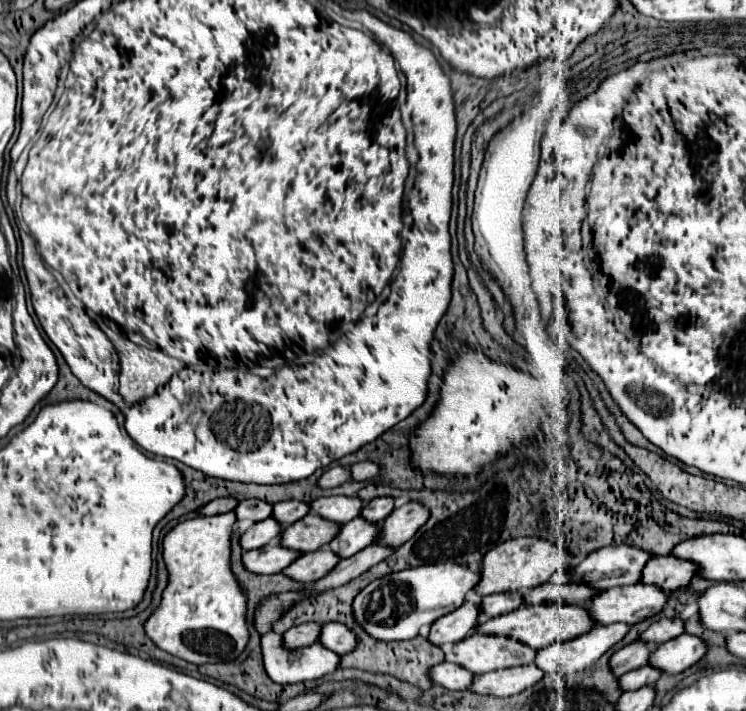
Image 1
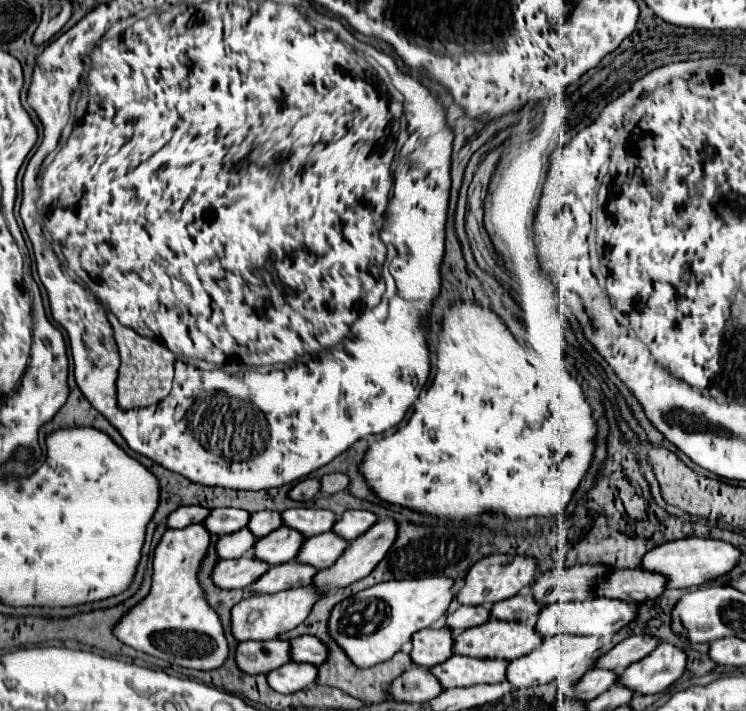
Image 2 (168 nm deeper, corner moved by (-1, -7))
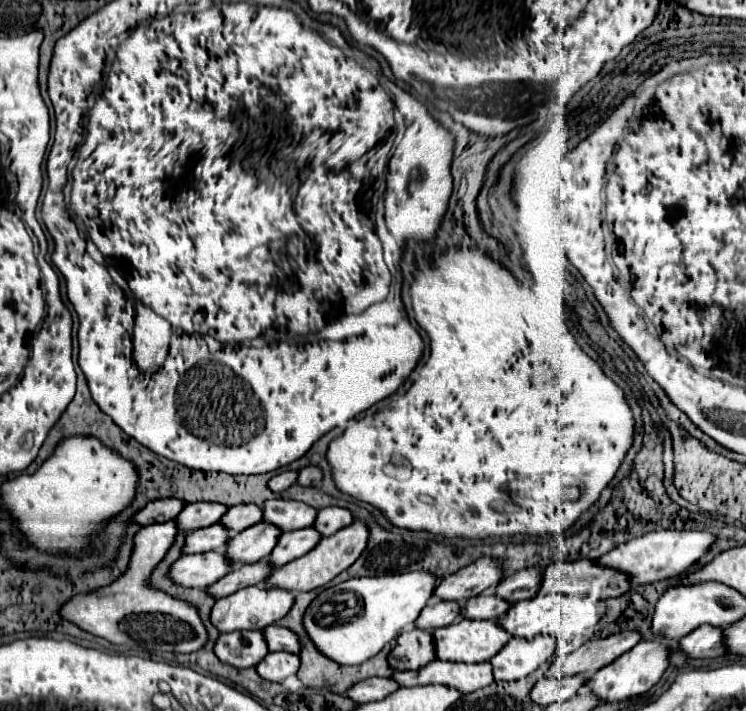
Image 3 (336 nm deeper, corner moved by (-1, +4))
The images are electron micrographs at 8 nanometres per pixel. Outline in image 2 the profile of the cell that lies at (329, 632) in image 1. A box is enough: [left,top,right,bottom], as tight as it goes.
[290,635,328,665]

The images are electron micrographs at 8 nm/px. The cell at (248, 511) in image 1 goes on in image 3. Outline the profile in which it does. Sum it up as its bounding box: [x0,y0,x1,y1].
[176,502,228,532]

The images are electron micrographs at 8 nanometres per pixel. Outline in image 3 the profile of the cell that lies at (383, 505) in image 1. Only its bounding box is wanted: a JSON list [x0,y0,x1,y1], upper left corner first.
[312,506,352,536]

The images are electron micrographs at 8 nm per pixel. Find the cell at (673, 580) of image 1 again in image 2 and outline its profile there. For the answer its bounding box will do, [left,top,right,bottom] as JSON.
[598,569,666,603]

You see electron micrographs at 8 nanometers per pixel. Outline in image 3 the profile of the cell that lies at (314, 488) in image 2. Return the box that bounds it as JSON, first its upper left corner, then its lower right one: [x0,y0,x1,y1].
[268,470,296,494]

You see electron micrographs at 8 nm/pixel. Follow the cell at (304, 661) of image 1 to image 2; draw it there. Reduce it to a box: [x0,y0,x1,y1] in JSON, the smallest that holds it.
[268,661,316,693]

